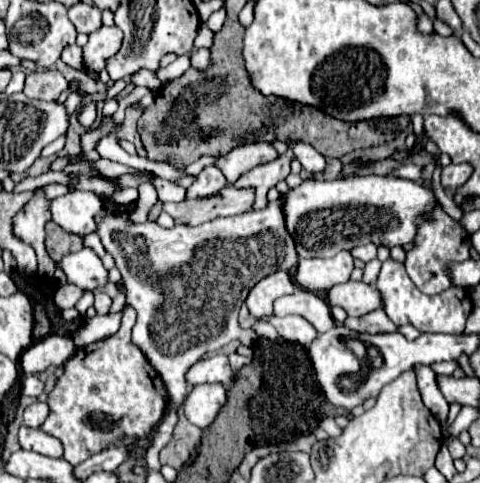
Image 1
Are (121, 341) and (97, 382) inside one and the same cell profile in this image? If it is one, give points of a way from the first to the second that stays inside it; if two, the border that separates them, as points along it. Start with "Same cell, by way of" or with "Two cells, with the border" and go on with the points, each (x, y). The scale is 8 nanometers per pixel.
Same cell, by way of (109, 361)

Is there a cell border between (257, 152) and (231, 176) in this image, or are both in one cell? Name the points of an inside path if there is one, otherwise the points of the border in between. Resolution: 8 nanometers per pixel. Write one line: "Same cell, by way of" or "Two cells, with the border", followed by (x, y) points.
Same cell, by way of (242, 165)

